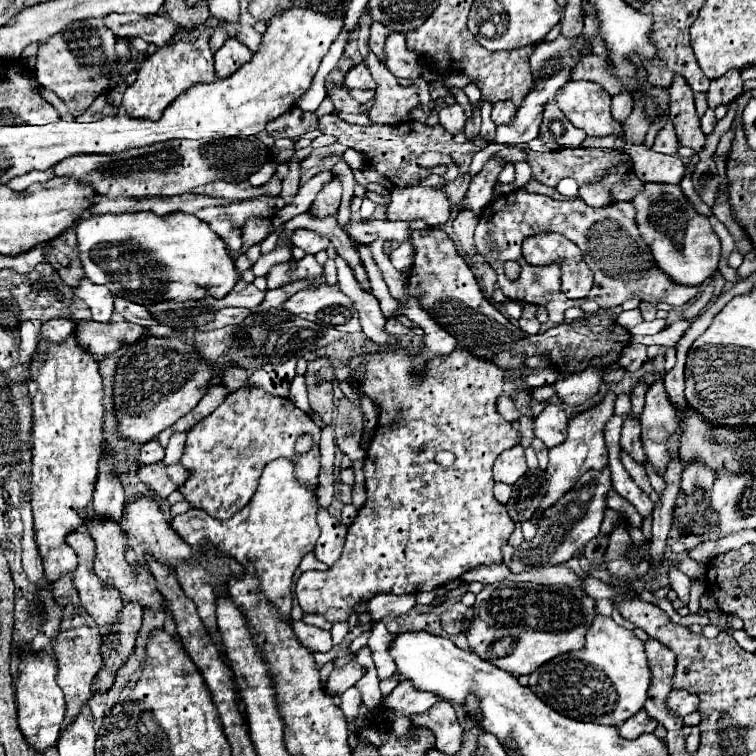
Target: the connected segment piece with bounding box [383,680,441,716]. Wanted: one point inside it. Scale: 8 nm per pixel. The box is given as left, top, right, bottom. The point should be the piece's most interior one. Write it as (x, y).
(405, 698)

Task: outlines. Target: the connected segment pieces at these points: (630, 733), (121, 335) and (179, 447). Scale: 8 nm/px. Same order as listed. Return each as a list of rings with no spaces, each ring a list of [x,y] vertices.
[[[637,712],[631,720],[627,720],[627,724],[619,726],[619,732],[623,738],[635,738],[639,734],[645,734],[645,732],[655,732],[655,728],[659,726],[657,720],[653,720],[651,716],[647,716],[647,712]]]
[[[77,322],[77,340],[79,344],[89,350],[95,356],[111,354],[123,346],[131,346],[143,338],[147,338],[149,332],[141,324],[133,322]]]
[[[185,432],[183,434],[173,434],[167,448],[165,448],[165,464],[177,464],[183,456],[183,448],[185,448]]]

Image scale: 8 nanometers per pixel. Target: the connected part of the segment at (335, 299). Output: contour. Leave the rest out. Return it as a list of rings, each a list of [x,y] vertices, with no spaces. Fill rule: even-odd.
[[[321,284],[319,288],[305,288],[293,294],[285,302],[285,310],[289,314],[319,322],[319,312],[323,312],[323,308],[331,308],[331,304],[353,306],[353,300],[341,292],[339,284]]]

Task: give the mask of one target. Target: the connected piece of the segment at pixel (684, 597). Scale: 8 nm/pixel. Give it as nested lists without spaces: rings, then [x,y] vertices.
[[[669,568],[667,576],[669,576],[669,584],[671,584],[671,588],[677,592],[679,600],[681,600],[683,604],[689,604],[691,578],[687,578],[687,576],[685,576],[685,574],[683,574],[679,568]]]

